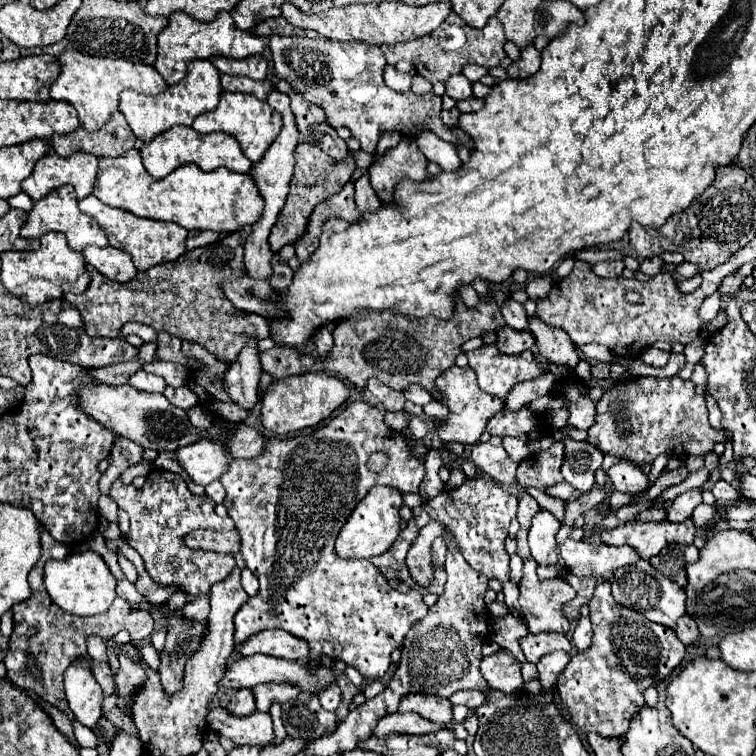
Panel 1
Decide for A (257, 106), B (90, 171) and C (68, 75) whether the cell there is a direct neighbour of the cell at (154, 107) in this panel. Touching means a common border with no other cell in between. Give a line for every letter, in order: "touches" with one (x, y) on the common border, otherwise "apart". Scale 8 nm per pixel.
A: touches (209, 110)
B: apart
C: touches (139, 93)

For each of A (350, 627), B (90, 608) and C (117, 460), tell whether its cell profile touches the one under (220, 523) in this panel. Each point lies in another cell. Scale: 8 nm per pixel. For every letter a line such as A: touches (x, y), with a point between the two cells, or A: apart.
A: touches (230, 521)
B: apart
C: touches (112, 484)

